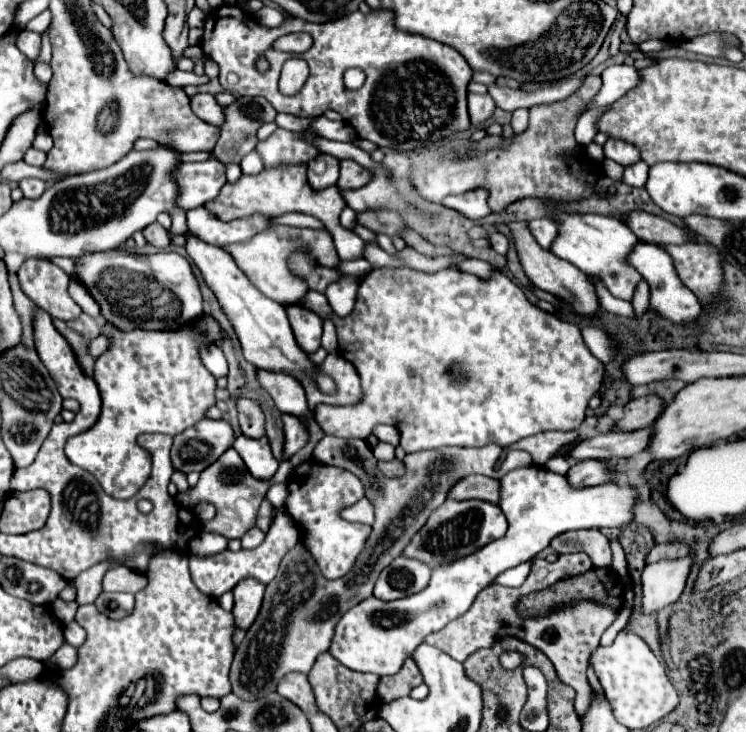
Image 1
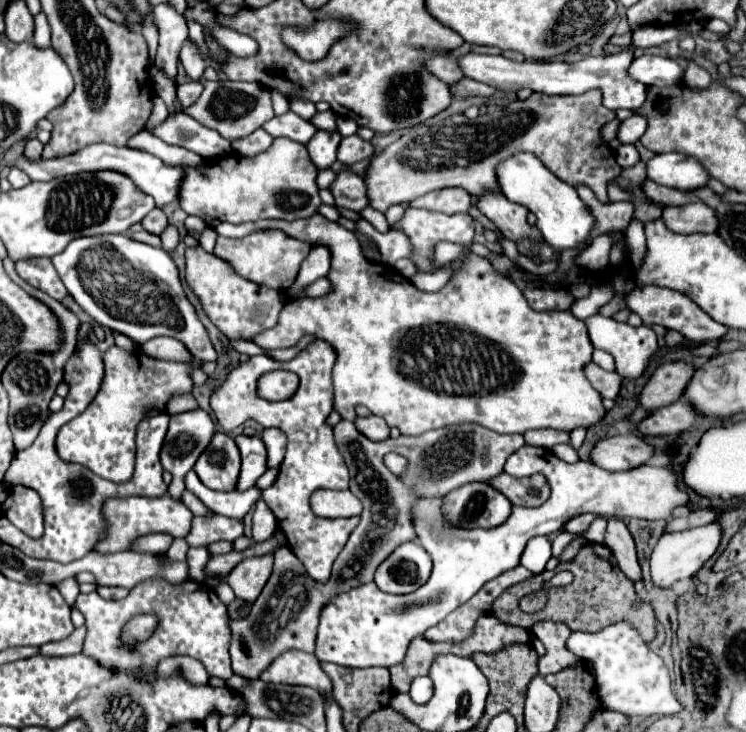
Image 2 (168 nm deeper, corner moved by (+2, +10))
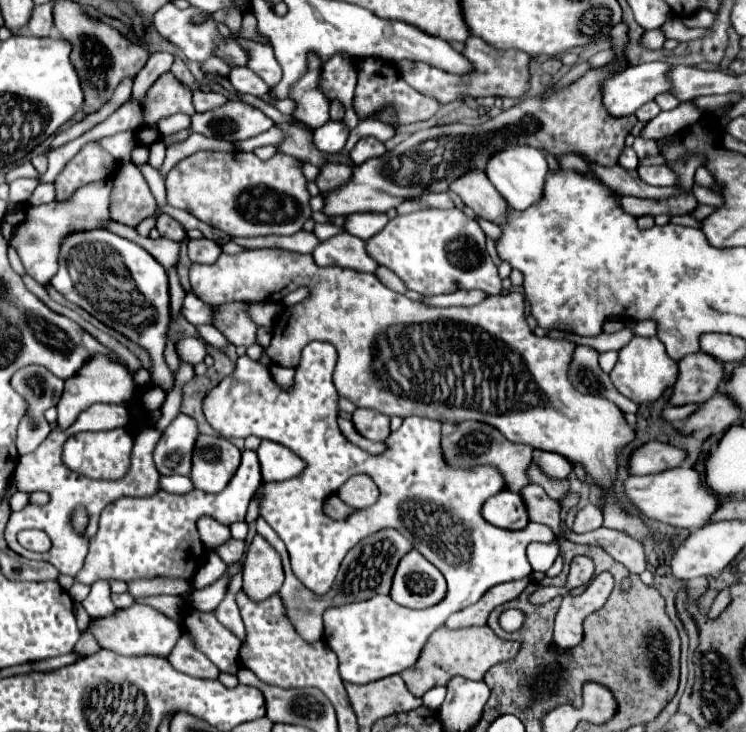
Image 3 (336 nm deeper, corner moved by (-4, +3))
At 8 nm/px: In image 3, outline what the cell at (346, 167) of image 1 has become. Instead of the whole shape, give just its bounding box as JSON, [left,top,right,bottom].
[351,137,387,165]

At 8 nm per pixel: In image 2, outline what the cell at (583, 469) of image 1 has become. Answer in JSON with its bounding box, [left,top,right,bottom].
[589,434,653,470]

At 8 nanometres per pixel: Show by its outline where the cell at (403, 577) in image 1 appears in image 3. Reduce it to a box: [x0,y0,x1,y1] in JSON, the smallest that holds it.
[391,549,447,609]

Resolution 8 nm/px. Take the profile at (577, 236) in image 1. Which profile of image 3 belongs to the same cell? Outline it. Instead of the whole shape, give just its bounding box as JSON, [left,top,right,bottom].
[485,145,547,211]

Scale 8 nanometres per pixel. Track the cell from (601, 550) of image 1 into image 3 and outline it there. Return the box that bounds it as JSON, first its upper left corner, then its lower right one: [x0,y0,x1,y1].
[573,505,603,533]

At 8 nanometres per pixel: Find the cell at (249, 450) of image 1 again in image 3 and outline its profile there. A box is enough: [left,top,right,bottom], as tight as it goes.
[75,451,261,585]

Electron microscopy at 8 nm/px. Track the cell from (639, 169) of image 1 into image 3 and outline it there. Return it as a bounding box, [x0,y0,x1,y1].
[619,147,639,169]

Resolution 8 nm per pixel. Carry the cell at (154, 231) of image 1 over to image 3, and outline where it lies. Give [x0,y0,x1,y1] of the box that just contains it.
[157,215,187,241]

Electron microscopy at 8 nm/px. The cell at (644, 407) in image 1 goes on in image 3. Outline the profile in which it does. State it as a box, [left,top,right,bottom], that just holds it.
[671,351,723,405]

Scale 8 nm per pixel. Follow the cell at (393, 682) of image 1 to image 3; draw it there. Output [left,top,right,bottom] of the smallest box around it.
[401,625,519,697]

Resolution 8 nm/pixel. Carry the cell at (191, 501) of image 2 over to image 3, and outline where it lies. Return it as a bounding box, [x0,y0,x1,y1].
[197,519,231,551]

